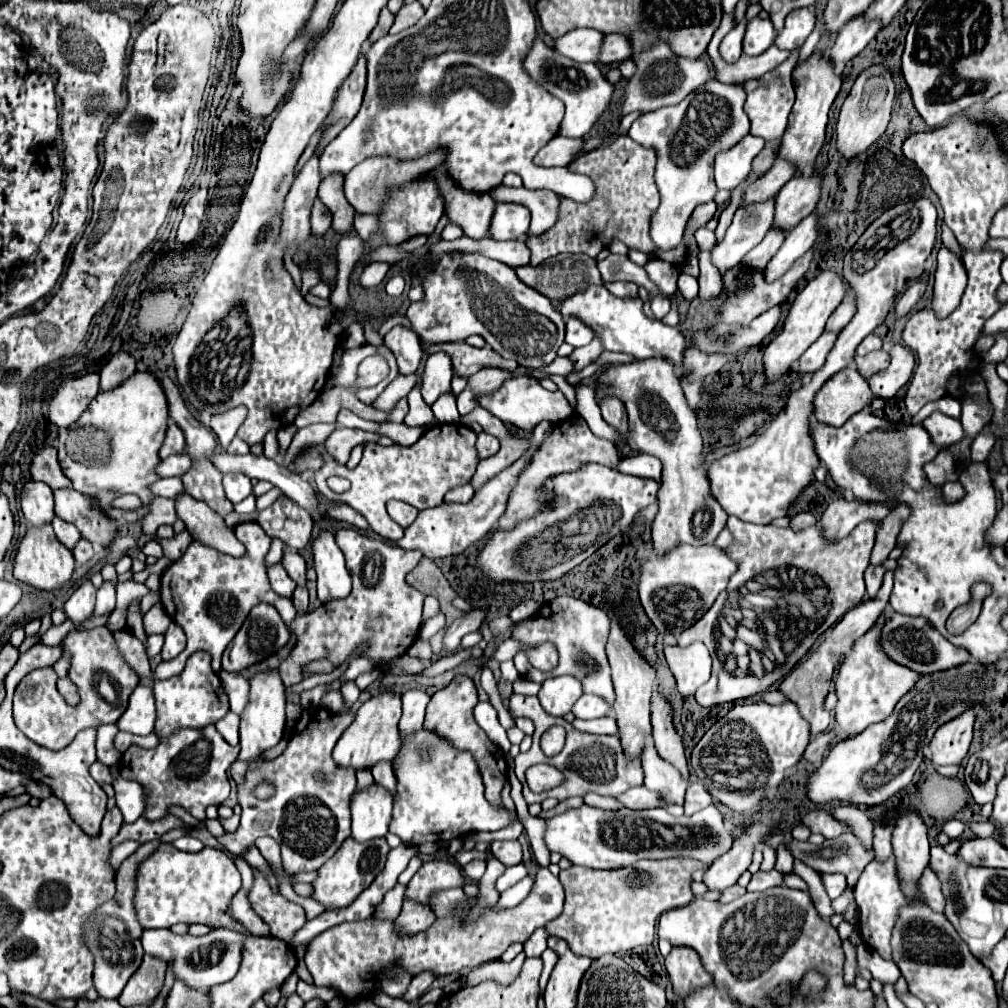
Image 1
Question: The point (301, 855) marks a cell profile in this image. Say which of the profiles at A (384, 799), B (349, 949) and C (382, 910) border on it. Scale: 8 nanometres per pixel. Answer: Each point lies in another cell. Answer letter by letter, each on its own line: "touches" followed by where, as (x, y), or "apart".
A: touches (350, 813)
B: apart
C: apart

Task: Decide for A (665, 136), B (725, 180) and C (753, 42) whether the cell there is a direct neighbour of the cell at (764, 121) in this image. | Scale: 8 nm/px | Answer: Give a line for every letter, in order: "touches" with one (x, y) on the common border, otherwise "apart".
A: touches (744, 109)
B: touches (758, 136)
C: apart

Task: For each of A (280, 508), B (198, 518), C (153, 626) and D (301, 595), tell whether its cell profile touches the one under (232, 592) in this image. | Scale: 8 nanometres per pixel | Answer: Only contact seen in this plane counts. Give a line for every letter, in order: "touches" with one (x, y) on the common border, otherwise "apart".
A: touches (263, 530)
B: touches (223, 552)
C: touches (166, 611)
D: touches (294, 605)

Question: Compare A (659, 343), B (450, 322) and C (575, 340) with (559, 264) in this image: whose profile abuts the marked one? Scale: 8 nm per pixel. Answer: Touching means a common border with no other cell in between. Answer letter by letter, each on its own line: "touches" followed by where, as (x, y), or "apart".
A: touches (578, 292)
B: touches (531, 286)
C: apart

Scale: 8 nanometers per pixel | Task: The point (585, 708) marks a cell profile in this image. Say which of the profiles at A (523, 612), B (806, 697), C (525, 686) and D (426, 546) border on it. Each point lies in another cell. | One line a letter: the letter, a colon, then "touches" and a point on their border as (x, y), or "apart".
A: apart
B: apart
C: apart
D: apart

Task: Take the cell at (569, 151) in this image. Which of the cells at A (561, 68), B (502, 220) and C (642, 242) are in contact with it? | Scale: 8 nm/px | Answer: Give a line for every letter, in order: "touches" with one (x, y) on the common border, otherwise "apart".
A: touches (569, 136)
B: apart
C: touches (573, 160)

